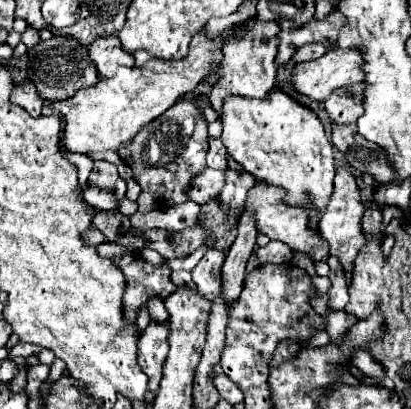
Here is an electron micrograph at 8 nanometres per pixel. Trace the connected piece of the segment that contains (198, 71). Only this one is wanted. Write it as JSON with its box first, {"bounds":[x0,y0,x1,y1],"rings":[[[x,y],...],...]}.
{"bounds":[50,30,222,152],"rings":[[[200,30],[192,38],[188,54],[178,62],[158,62],[152,58],[144,68],[122,68],[112,78],[100,80],[76,92],[72,98],[52,102],[50,108],[54,114],[62,116],[64,122],[74,122],[74,152],[106,152],[130,144],[138,130],[164,114],[182,94],[192,92],[204,76],[214,74],[212,62],[220,62],[220,42],[222,36],[210,40],[206,32]]]}

